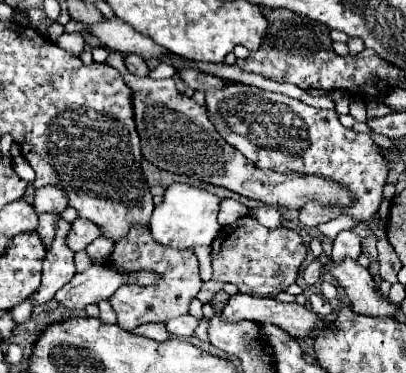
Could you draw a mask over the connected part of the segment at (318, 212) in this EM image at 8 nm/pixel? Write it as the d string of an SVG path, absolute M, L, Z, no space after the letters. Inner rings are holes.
M230 80L230 86L222 86L222 90L206 90L204 94L210 122L216 126L218 134L260 170L274 170L280 174L296 172L302 176L314 174L338 182L350 190L350 206L336 208L322 206L320 202L308 202L300 210L302 224L316 226L342 214L364 222L378 212L384 200L382 188L388 176L384 158L376 152L376 144L368 134L358 134L352 128L344 128L334 110L312 108L286 94L234 80Z

